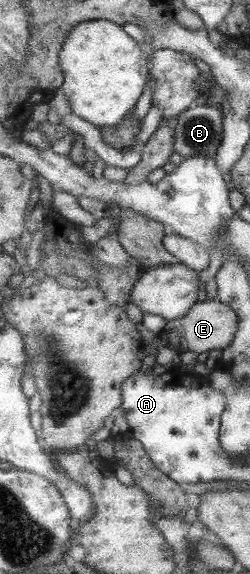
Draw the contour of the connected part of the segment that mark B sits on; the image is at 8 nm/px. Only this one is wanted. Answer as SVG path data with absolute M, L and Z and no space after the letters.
M193 105L175 121L175 150L183 158L197 154L216 157L224 139L224 113L220 106Z

